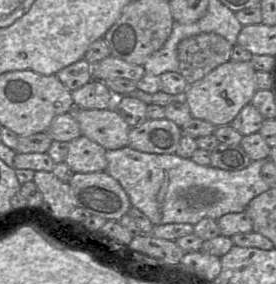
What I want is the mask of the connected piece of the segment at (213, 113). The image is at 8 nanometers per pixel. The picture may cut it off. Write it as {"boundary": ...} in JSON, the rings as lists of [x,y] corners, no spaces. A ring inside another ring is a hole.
{"boundary":[[[229,60],[209,72],[201,80],[190,84],[182,97],[193,118],[202,119],[216,127],[230,125],[244,106],[251,103],[257,91],[256,70],[250,61]]]}

